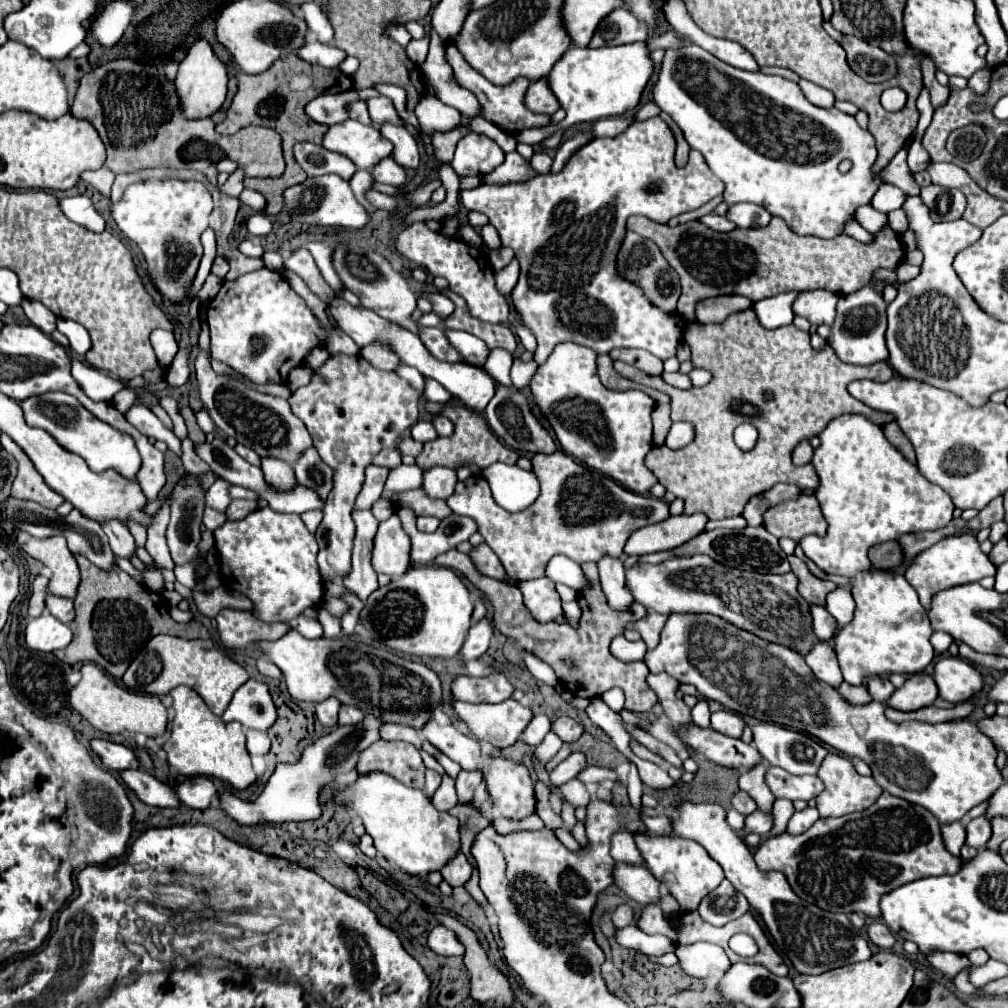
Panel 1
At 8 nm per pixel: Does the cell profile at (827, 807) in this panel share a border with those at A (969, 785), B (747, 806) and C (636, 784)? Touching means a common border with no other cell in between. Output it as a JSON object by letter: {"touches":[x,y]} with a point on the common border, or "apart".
{"A":{"touches":[877,782]},"B":"apart","C":"apart"}

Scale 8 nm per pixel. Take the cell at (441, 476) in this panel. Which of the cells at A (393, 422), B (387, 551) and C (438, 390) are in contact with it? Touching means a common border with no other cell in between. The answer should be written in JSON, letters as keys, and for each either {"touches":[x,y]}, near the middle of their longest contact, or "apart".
{"A":"apart","B":"apart","C":"apart"}

